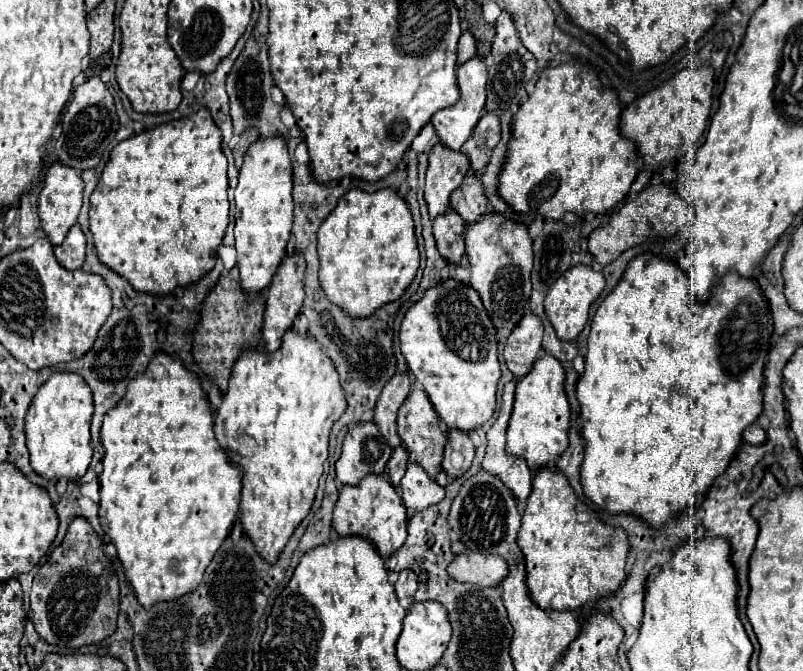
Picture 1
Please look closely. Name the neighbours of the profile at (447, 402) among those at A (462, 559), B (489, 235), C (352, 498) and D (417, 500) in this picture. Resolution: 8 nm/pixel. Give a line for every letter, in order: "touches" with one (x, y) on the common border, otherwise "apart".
A: apart
B: touches (483, 306)
C: apart
D: apart

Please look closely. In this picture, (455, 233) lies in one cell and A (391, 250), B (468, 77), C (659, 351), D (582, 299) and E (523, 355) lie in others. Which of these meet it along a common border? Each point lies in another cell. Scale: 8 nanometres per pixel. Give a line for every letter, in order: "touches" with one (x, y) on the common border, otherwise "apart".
A: apart
B: apart
C: apart
D: apart
E: apart

